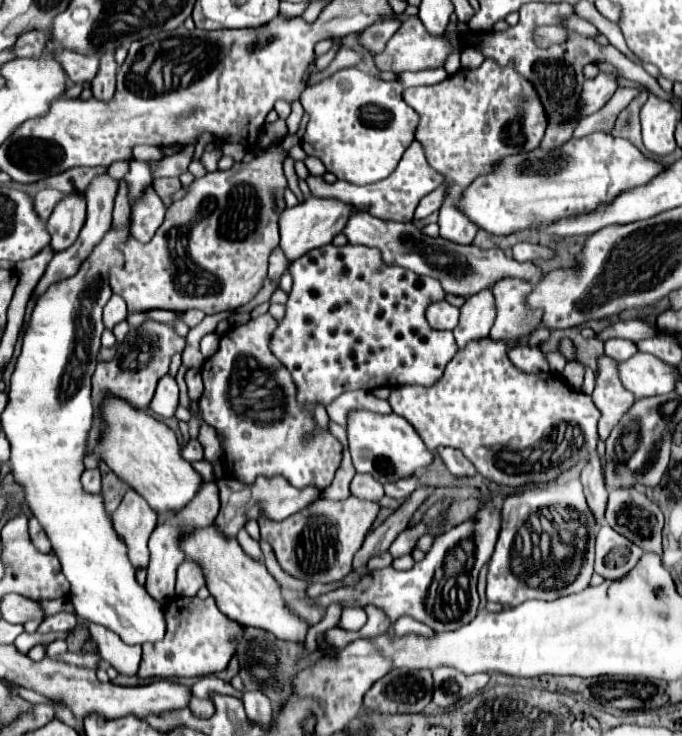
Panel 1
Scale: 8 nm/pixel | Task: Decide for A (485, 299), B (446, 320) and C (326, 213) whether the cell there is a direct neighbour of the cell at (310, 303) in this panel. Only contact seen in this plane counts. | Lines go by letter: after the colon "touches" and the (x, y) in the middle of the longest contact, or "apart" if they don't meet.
A: touches (455, 340)
B: touches (429, 322)
C: touches (309, 251)

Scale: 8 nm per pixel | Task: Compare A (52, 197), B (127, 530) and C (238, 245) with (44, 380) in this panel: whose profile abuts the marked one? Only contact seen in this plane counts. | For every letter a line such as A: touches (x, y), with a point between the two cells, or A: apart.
A: apart
B: touches (122, 540)
C: touches (116, 266)

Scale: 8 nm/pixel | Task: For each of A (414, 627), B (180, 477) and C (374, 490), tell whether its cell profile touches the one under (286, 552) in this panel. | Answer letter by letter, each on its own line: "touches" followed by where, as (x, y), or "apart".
A: apart
B: apart
C: touches (363, 499)

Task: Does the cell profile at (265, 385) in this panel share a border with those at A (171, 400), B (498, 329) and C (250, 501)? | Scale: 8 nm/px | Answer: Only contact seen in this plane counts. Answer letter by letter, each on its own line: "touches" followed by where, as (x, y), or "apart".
A: apart
B: apart
C: touches (274, 477)

